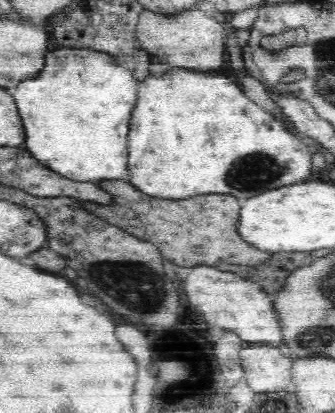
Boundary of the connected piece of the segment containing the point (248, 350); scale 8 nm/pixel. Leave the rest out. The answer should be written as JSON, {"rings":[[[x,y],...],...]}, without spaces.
{"rings":[[[270,342],[248,343],[240,351],[244,377],[254,393],[288,390],[293,384],[292,359],[282,355],[280,346]]]}

